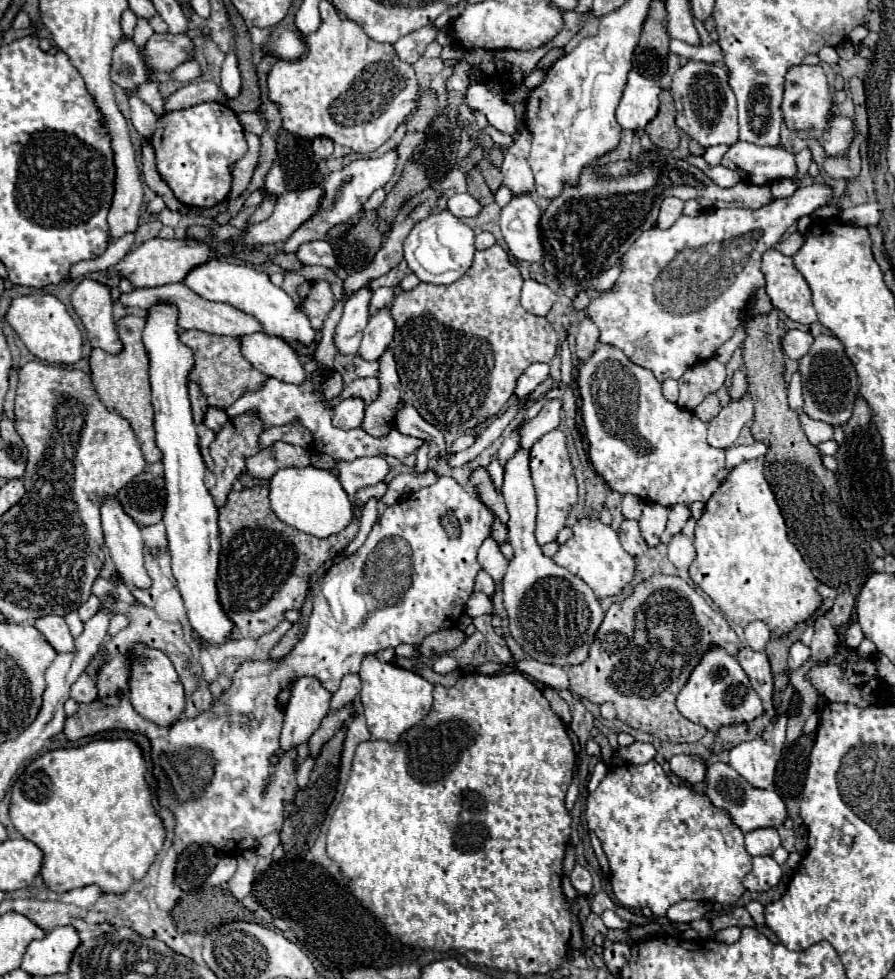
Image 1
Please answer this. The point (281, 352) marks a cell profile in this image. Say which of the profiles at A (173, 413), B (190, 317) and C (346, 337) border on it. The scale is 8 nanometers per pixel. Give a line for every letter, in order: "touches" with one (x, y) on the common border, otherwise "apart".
A: apart
B: touches (251, 333)
C: apart

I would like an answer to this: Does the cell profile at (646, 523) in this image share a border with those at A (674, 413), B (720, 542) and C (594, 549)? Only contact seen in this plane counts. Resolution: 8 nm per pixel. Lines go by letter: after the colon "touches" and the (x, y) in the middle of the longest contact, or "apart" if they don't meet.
A: touches (657, 503)
B: apart
C: apart

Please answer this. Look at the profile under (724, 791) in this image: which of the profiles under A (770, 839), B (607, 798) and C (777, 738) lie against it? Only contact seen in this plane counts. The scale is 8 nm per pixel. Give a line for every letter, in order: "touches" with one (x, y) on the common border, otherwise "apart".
A: touches (761, 827)
B: touches (727, 813)
C: touches (745, 778)

